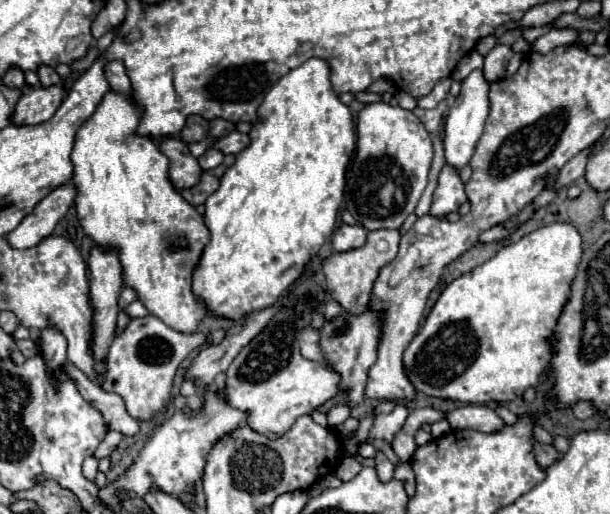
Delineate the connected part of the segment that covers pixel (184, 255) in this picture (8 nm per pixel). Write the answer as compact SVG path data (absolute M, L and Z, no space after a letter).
M111 62L111 66L107 66L107 82L111 82L111 90L107 90L103 102L99 102L95 114L79 128L71 154L71 162L75 166L73 186L77 190L77 218L85 234L93 238L95 244L113 246L119 252L123 280L139 294L139 300L147 310L173 330L193 334L205 316L205 306L197 296L193 296L191 278L211 234L195 206L185 202L169 182L167 156L151 142L151 138L135 134L139 126L139 106L135 106L135 102L131 102L131 94L127 94L127 90L131 90L131 82L127 82L123 62Z

